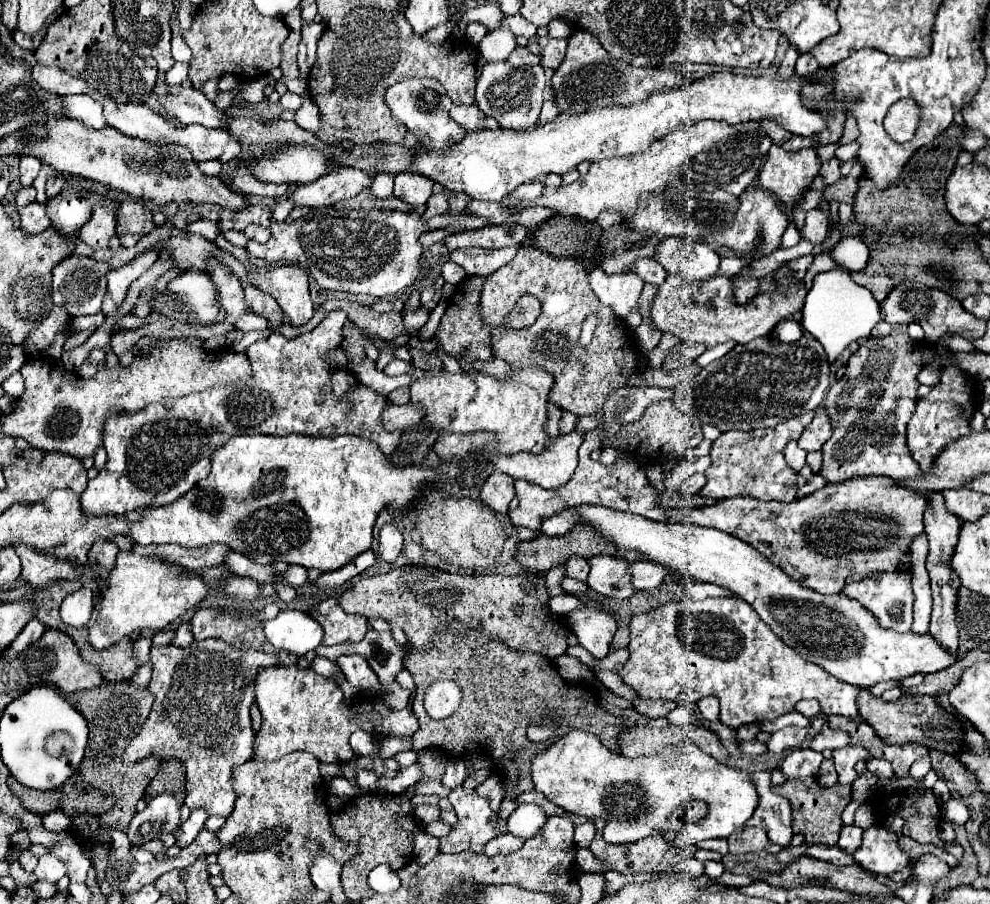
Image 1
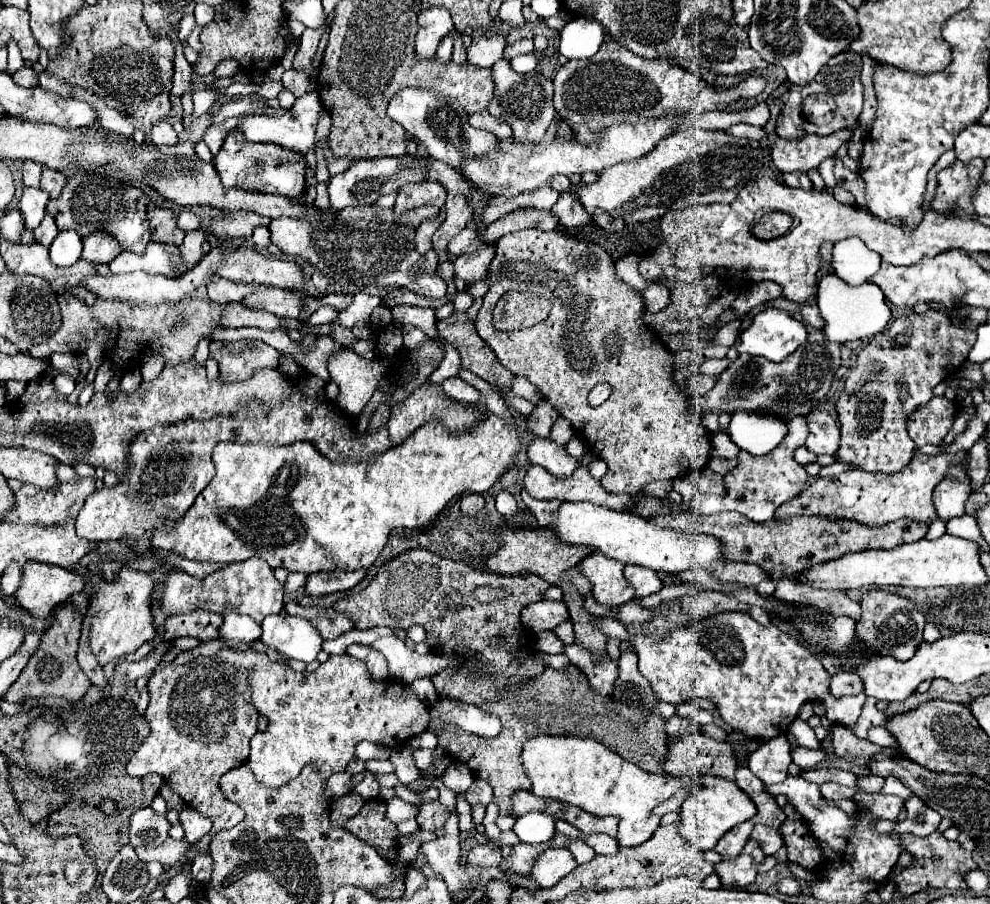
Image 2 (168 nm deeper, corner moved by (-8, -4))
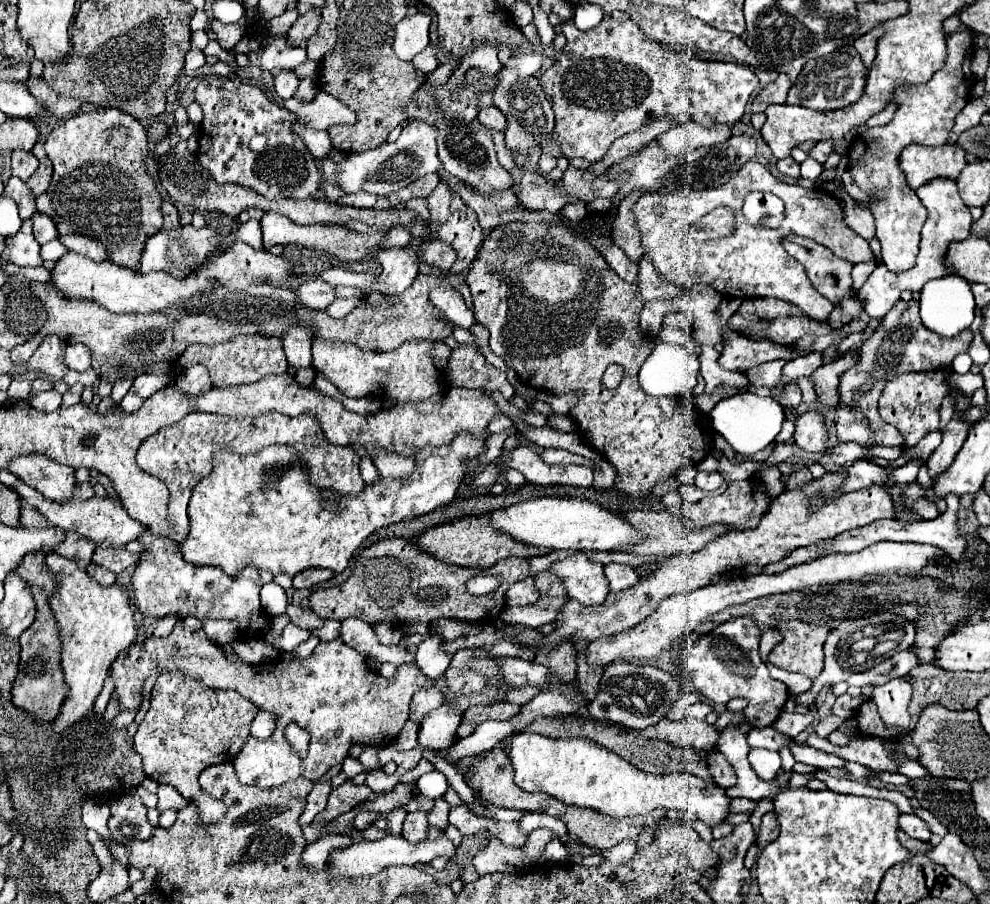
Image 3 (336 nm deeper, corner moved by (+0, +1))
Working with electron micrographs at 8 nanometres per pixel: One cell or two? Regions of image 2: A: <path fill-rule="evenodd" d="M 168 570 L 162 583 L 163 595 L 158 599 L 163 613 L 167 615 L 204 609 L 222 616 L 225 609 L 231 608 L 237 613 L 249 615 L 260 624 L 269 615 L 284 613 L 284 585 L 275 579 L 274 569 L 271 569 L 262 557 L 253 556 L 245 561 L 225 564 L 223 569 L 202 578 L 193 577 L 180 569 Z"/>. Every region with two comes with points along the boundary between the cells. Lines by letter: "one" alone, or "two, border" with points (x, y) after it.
A: one

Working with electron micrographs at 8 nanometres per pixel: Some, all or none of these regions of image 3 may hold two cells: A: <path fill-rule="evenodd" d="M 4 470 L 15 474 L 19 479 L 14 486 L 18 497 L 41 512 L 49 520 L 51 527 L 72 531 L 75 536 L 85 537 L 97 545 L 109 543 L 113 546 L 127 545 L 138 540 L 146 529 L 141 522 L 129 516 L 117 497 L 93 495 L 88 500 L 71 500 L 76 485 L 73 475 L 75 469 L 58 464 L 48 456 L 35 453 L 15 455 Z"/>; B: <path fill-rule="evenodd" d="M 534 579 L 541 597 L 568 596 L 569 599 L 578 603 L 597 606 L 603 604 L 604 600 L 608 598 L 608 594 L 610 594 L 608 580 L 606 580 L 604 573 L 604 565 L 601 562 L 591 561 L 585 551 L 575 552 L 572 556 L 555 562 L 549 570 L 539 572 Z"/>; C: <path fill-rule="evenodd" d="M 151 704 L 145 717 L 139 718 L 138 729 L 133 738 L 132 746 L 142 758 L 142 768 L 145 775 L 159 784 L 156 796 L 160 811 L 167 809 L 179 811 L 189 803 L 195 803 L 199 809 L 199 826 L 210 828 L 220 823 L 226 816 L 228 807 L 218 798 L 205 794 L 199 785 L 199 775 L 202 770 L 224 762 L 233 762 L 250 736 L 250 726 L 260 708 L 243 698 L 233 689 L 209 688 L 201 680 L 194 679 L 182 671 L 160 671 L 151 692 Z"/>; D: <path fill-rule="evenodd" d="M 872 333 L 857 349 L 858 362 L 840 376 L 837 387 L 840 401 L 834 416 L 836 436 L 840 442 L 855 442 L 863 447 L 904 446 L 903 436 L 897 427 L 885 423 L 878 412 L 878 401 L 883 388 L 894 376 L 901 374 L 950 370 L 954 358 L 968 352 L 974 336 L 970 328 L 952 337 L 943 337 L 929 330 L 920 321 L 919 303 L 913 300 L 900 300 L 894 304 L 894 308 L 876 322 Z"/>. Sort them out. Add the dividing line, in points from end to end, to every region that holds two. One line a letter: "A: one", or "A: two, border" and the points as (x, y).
A: two, border (19, 480), (30, 485), (51, 500), (62, 502), (68, 498), (70, 499)
B: two, border (548, 570), (564, 584), (566, 595)
C: two, border (159, 785), (166, 783), (174, 787), (190, 802)
D: two, border (838, 405), (850, 405), (867, 418), (867, 430), (874, 438), (873, 444)

